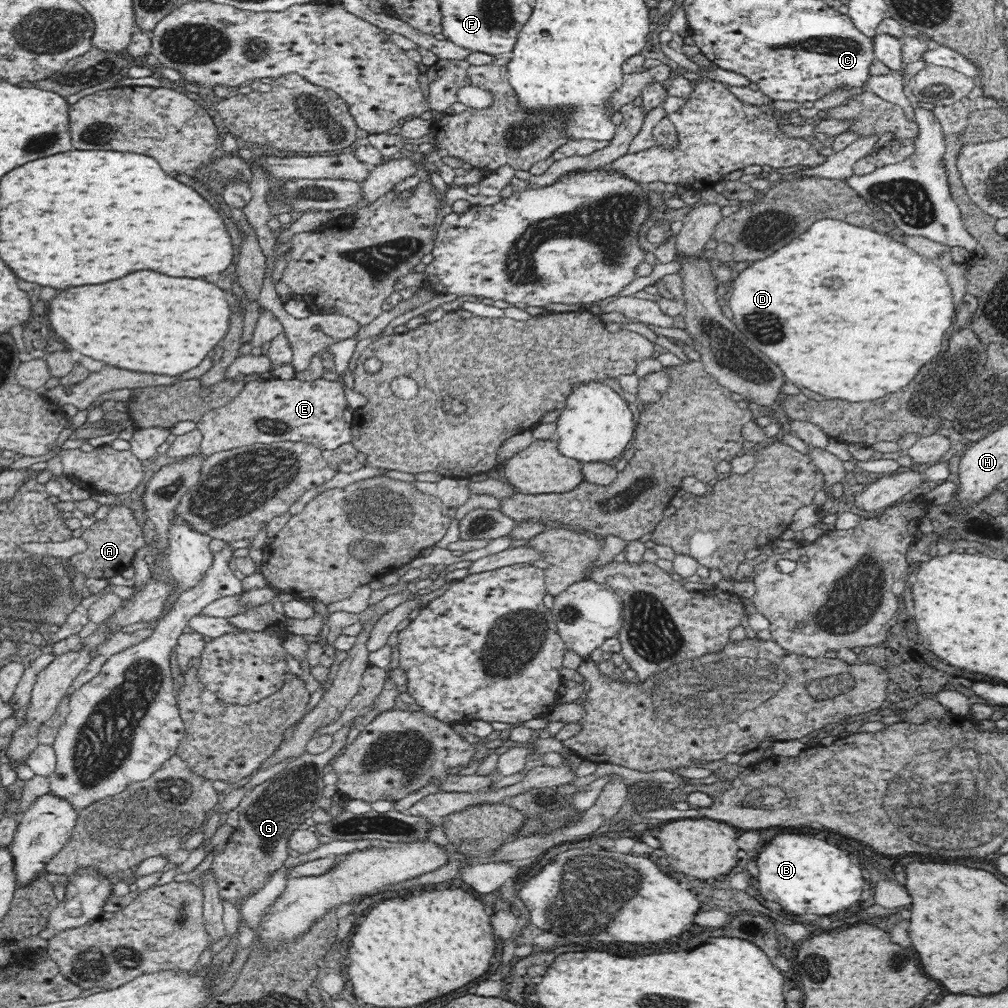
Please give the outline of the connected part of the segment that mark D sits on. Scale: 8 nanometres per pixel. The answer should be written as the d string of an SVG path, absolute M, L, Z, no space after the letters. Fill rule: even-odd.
M837 219L817 220L800 238L792 240L788 246L774 252L770 258L754 262L750 268L740 272L729 285L729 293L723 301L732 310L732 321L736 328L740 329L752 348L758 348L784 372L786 382L791 382L797 388L804 387L816 394L821 394L826 399L838 398L848 402L876 400L904 388L918 374L918 370L942 350L944 334L952 326L952 316L954 316L952 290L948 286L944 272L938 266L934 266L928 258L916 254L914 250L906 248L904 244L892 240L886 234L850 226L849 223Z

